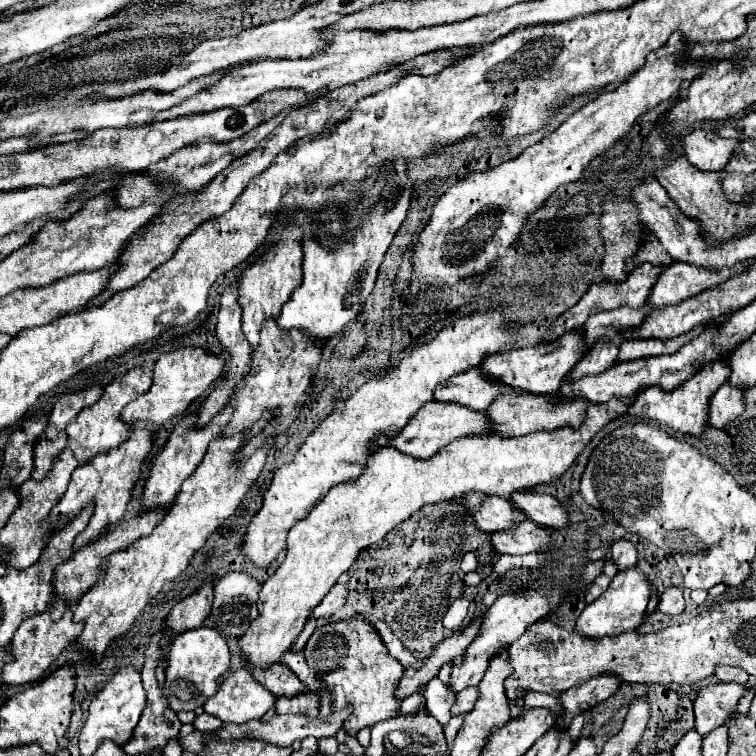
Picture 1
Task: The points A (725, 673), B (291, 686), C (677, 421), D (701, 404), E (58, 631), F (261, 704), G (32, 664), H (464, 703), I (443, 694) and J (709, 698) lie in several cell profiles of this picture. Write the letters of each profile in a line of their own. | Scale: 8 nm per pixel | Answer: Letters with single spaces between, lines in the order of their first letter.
A
B
C D
E G
F
H
I
J

